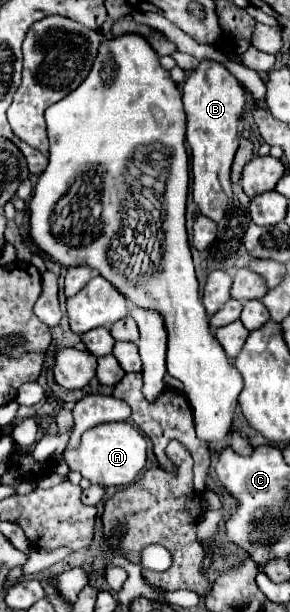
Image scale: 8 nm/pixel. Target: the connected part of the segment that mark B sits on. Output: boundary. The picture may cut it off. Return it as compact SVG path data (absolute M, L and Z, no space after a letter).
M202 60L182 86L182 100L188 114L188 144L192 148L192 196L200 212L214 222L226 214L228 196L224 194L218 172L231 172L232 160L238 148L238 122L246 106L248 92L232 72L214 60Z

